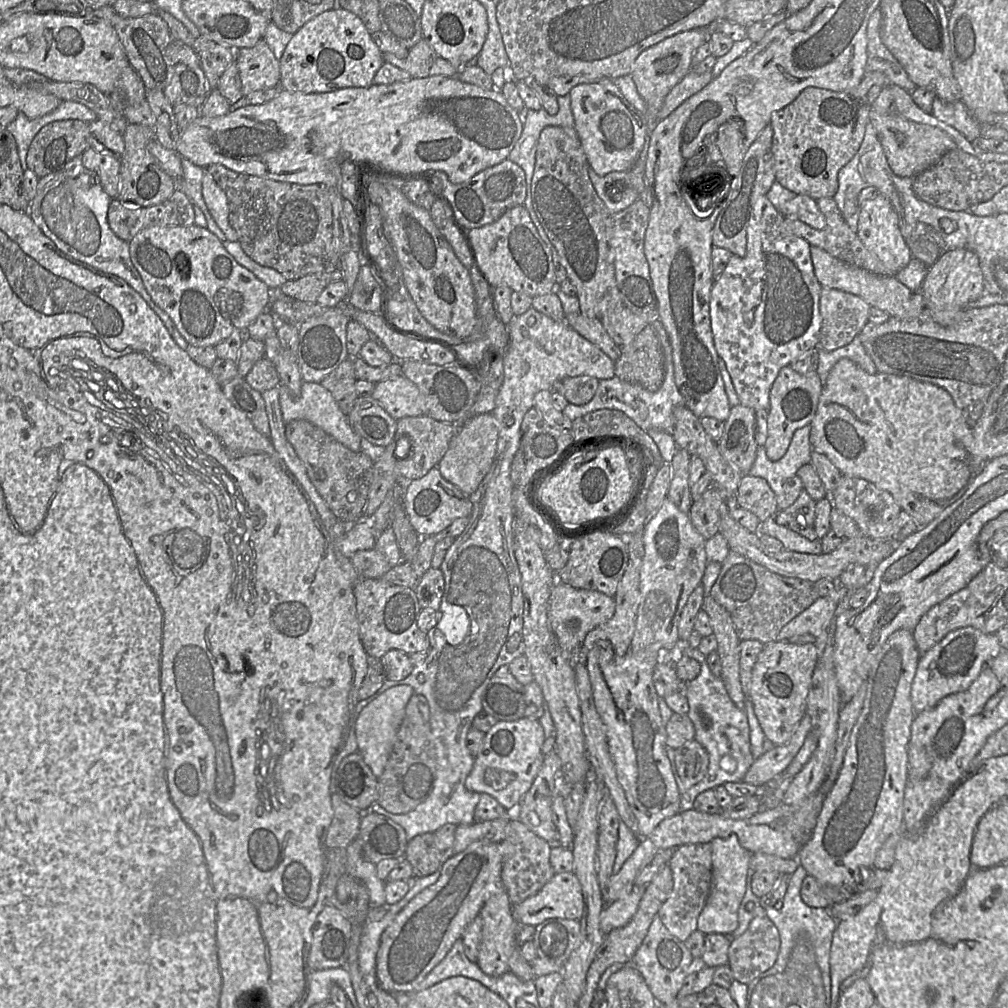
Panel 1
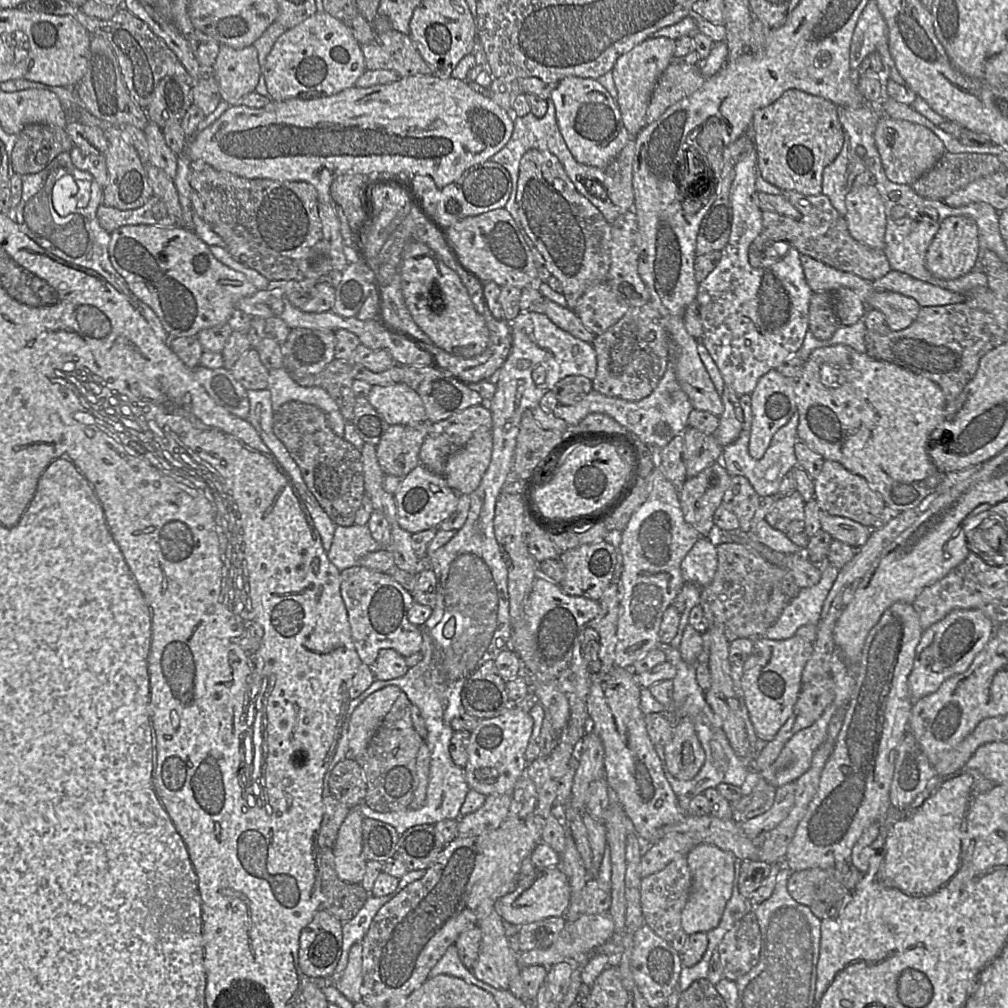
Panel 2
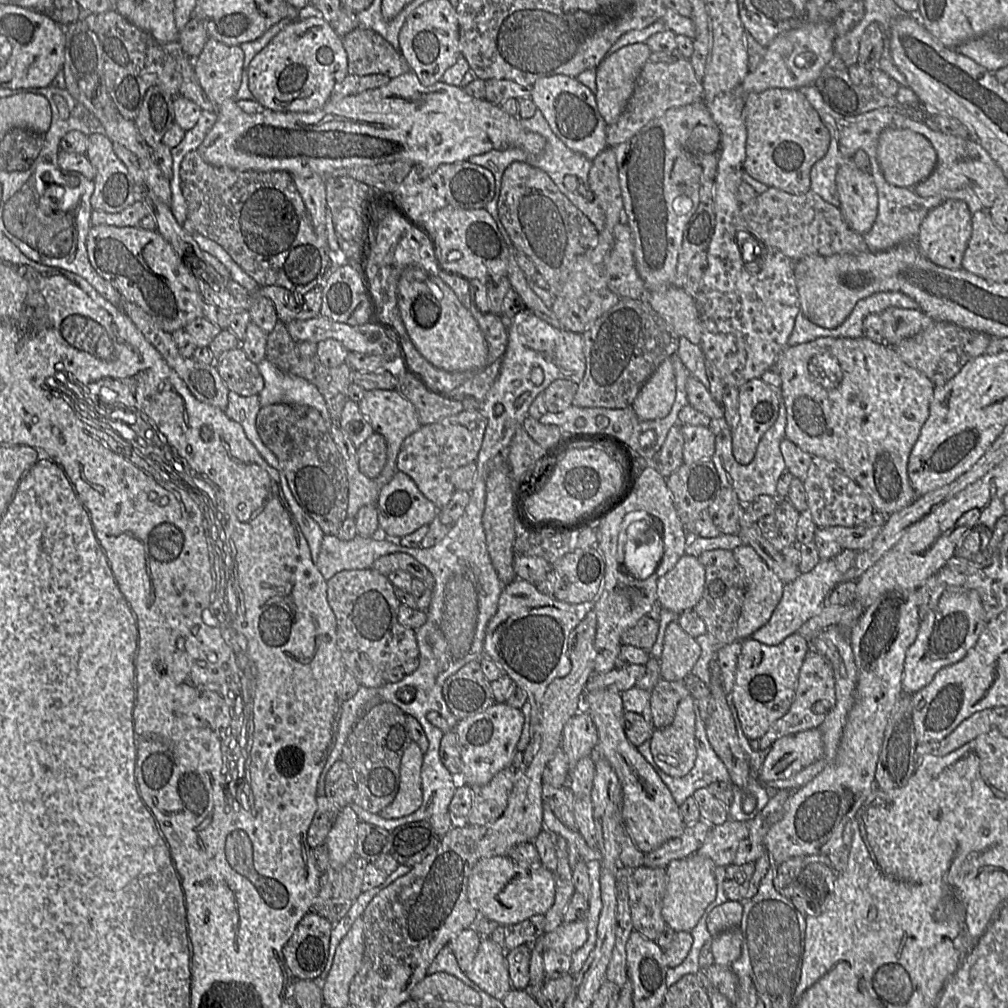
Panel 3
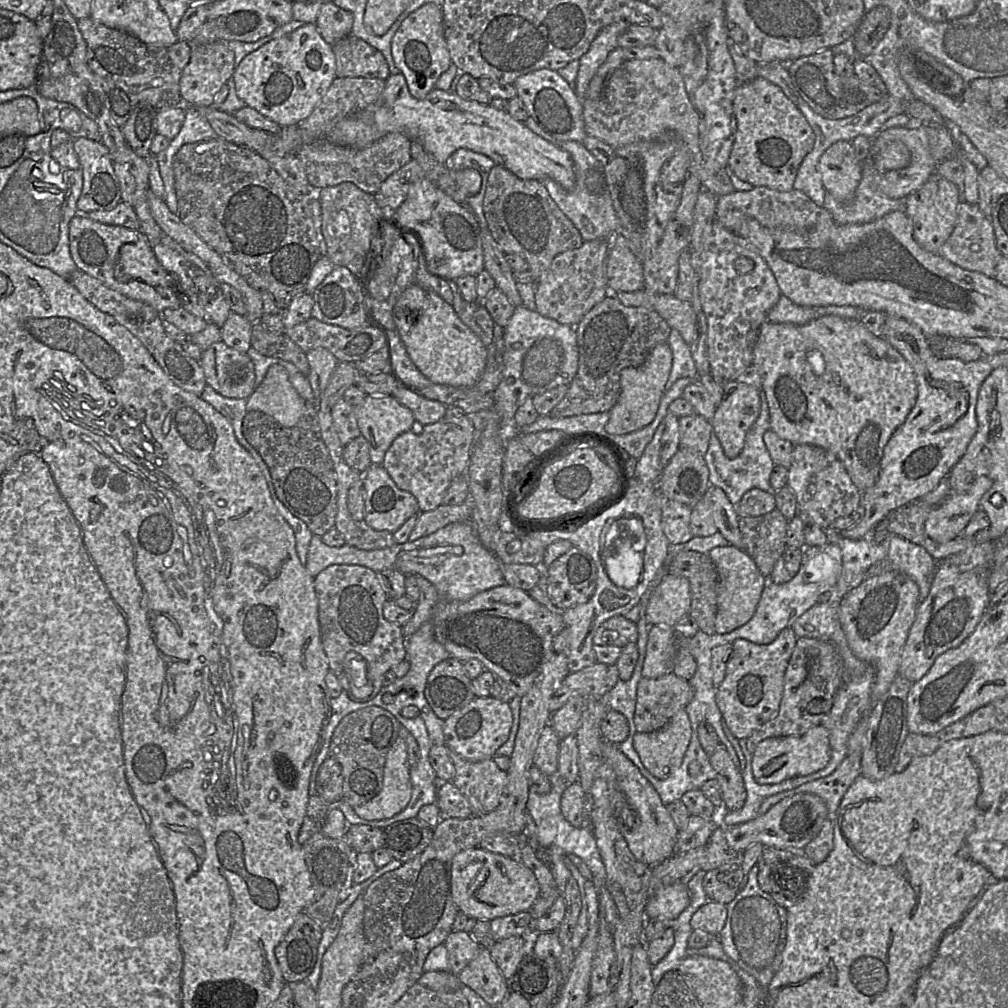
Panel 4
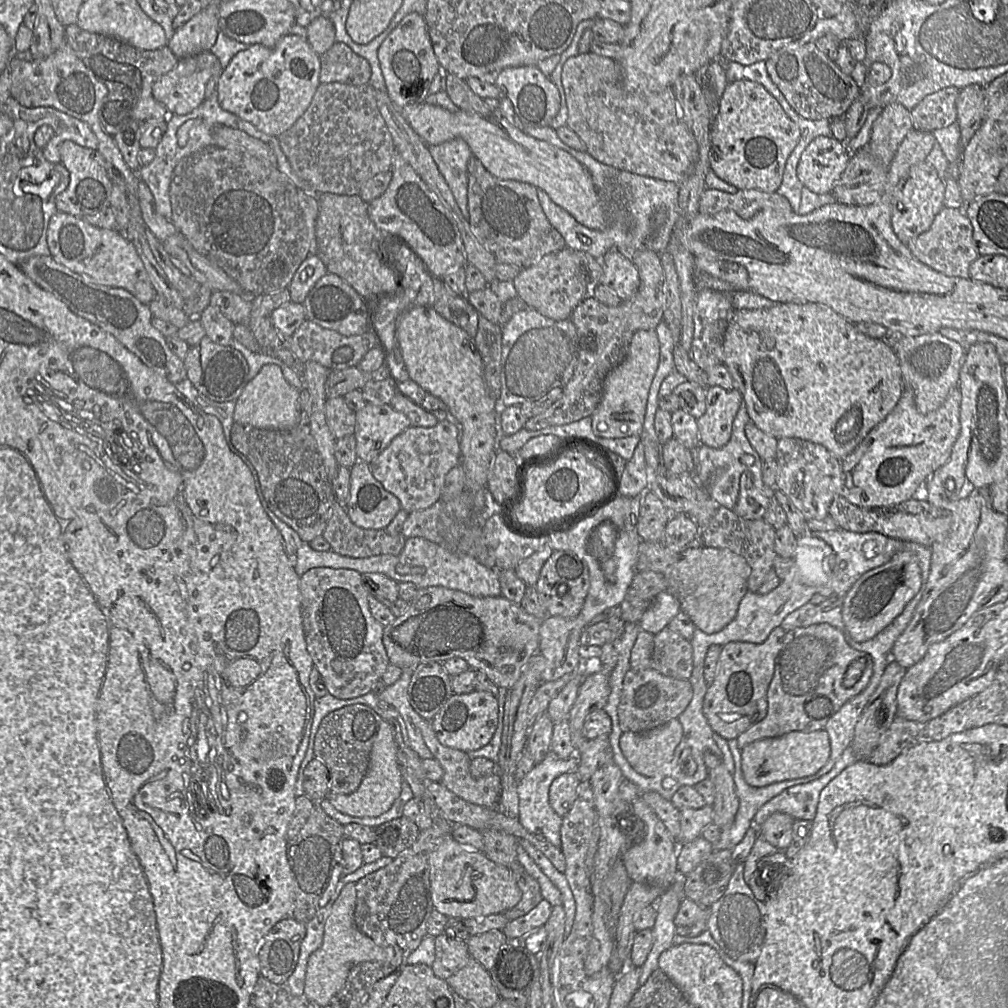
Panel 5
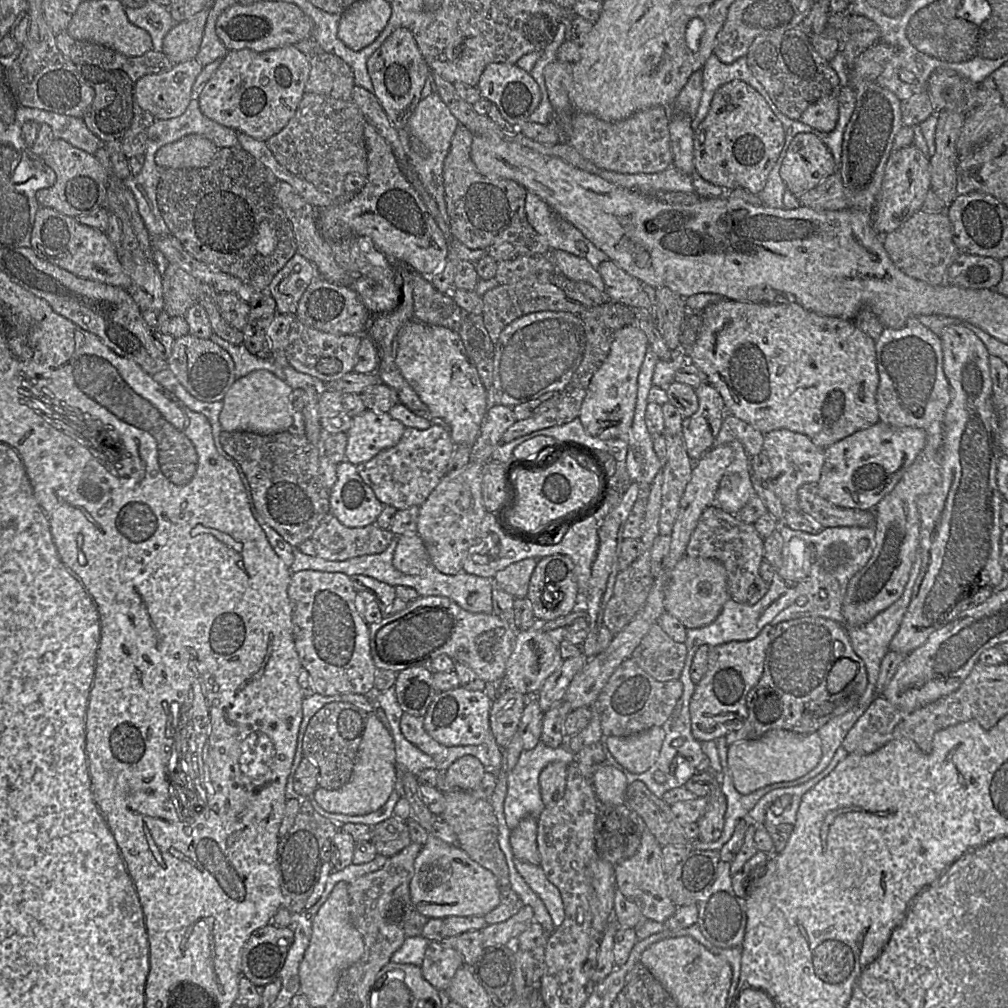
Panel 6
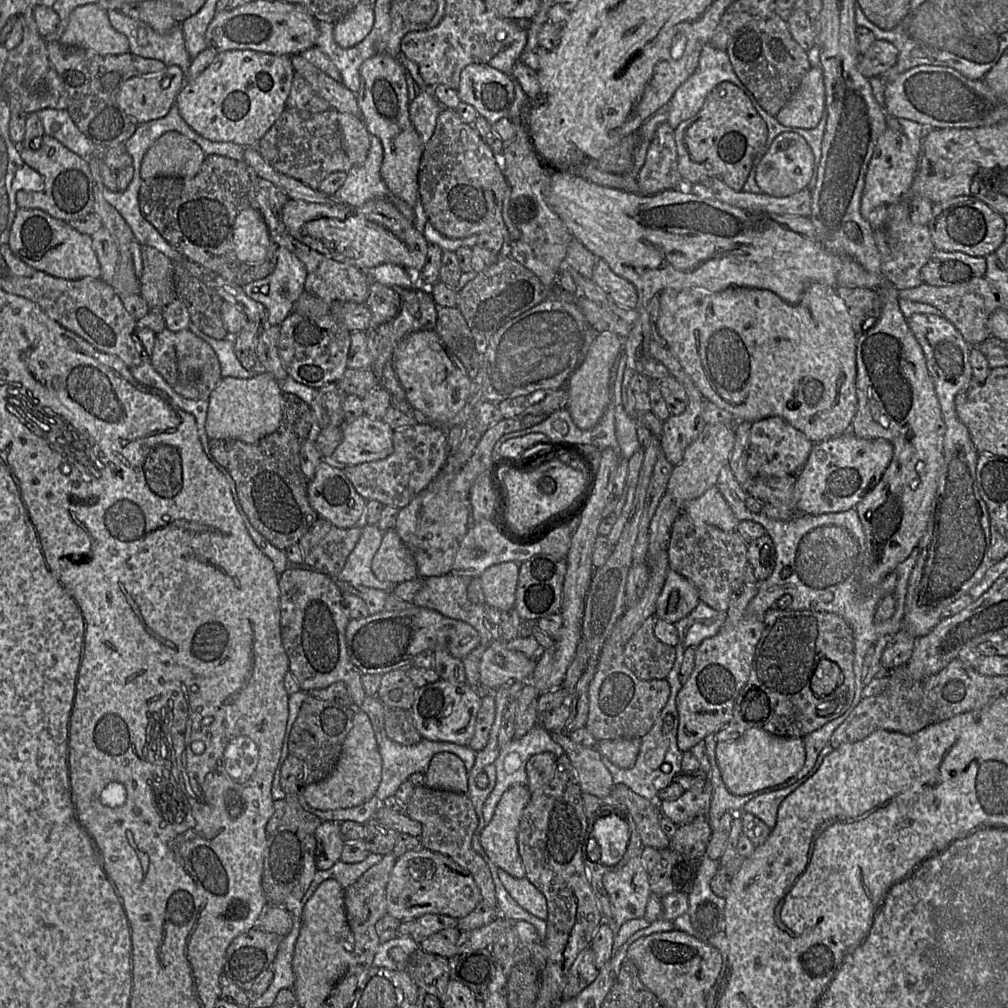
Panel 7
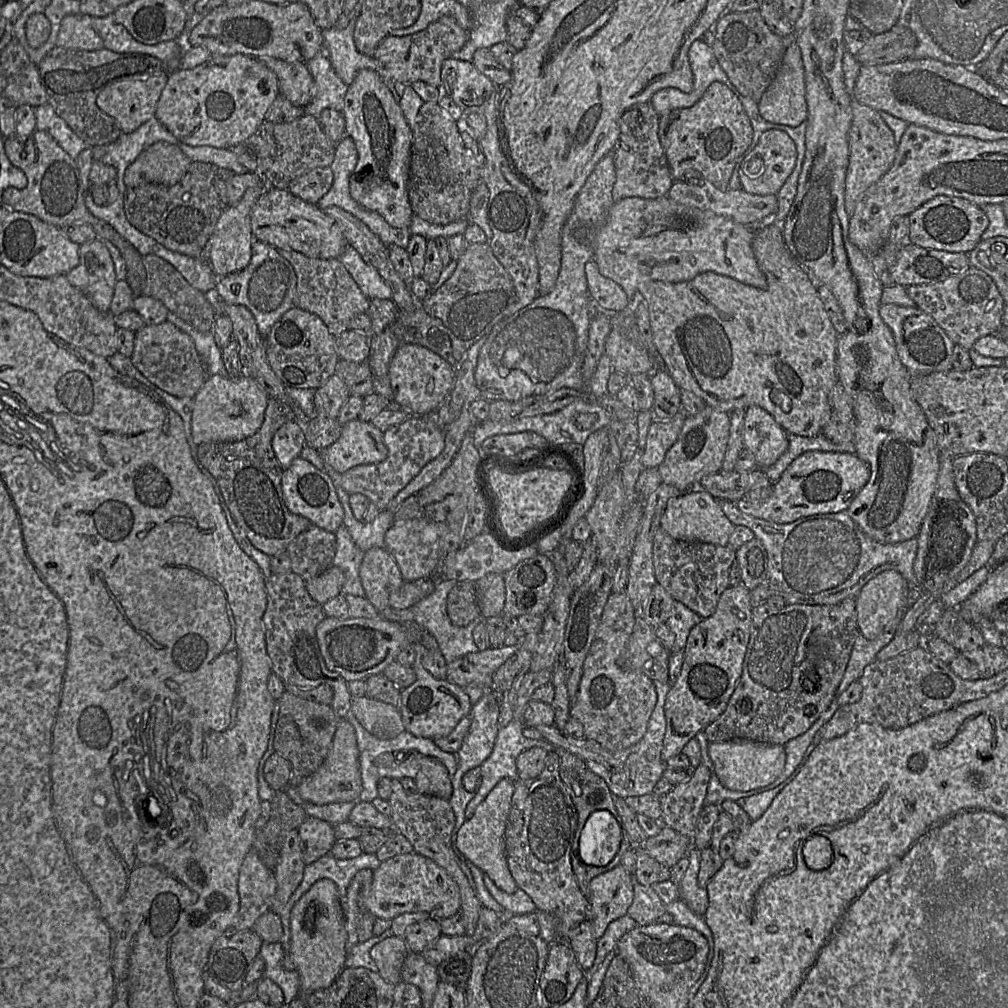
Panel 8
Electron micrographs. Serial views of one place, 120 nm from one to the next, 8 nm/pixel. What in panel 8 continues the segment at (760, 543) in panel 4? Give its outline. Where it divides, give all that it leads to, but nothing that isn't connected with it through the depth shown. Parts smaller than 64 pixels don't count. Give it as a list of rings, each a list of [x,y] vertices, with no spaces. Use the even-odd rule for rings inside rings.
[[[659,529],[653,540],[653,566],[656,581],[676,601],[703,619],[714,614],[721,594],[730,587],[729,571],[735,562],[735,550],[717,544],[683,541]]]

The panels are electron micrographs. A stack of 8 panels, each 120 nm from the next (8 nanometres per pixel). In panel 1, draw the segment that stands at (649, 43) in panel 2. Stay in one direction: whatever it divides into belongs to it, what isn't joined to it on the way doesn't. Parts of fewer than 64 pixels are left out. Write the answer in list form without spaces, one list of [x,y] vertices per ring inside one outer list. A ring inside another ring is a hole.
[[[696,28],[680,32],[648,47],[636,58],[629,76],[645,102],[646,120],[650,125],[650,132],[659,121],[658,112],[662,107],[665,96],[693,68],[693,53],[700,45],[708,41],[710,34],[709,28]]]

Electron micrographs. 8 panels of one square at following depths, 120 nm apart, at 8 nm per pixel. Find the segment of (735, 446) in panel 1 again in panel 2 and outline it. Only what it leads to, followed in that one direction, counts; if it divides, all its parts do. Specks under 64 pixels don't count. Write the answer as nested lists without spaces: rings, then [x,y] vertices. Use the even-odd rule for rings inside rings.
[[[725,388],[720,396],[724,411],[720,415],[719,426],[714,436],[718,443],[725,447],[739,438],[743,430],[744,413],[740,405],[739,395],[730,388]]]

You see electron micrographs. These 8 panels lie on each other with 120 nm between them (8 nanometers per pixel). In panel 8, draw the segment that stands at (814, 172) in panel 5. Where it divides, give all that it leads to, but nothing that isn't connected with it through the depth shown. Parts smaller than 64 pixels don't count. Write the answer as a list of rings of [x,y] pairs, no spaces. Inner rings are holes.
[[[767,130],[753,150],[742,161],[739,178],[741,189],[750,194],[776,194],[792,173],[797,159],[794,141],[782,130]]]

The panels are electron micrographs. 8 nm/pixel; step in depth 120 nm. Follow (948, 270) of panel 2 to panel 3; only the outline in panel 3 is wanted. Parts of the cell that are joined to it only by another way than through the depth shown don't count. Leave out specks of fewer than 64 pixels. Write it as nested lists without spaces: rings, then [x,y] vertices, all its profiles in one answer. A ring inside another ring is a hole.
[[[946,199],[932,208],[923,219],[917,245],[924,256],[937,266],[946,269],[962,269],[962,259],[972,233],[972,213],[962,200]]]

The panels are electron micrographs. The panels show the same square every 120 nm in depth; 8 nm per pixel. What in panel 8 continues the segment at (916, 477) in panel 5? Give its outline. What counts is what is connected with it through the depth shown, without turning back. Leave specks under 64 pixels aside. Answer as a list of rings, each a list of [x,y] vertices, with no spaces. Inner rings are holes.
[[[807,451],[797,457],[772,484],[772,493],[767,499],[738,500],[736,504],[745,514],[784,524],[805,516],[847,510],[869,478],[869,466],[854,453]]]

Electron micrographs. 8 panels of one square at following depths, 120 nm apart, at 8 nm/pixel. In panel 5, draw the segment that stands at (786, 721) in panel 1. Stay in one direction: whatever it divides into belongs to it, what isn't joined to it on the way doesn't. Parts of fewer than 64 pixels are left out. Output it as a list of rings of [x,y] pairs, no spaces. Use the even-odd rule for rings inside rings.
[[[779,626],[762,643],[729,642],[722,646],[715,678],[708,685],[703,701],[703,713],[716,734],[726,740],[736,739],[766,716],[767,690],[785,634],[786,631]]]

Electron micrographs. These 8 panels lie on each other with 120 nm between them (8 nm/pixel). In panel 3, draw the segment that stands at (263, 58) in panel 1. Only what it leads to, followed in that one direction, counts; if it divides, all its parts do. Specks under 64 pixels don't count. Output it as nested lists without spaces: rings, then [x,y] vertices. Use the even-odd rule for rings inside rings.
[[[209,38],[200,53],[194,59],[194,69],[198,81],[208,98],[219,106],[227,99],[235,99],[241,86],[244,66],[244,52],[240,46],[229,46],[214,38]]]

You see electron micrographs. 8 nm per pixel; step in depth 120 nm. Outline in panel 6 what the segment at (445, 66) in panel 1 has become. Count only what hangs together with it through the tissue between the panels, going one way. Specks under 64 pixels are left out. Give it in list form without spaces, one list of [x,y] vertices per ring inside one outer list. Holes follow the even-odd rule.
[[[324,51],[310,55],[310,72],[305,84],[306,93],[350,100],[354,86],[353,71],[342,58]]]

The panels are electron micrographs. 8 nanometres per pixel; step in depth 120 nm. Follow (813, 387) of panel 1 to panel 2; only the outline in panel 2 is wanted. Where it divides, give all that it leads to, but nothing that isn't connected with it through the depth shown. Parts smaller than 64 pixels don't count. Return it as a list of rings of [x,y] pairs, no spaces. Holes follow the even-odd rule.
[[[775,369],[761,377],[751,393],[752,424],[748,451],[754,459],[758,460],[764,456],[773,436],[797,412],[796,383],[796,378],[786,377]]]

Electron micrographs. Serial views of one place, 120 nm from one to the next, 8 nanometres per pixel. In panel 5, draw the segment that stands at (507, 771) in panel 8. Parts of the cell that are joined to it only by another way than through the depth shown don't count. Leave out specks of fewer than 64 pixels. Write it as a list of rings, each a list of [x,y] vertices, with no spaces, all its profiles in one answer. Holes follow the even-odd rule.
[[[550,752],[540,763],[535,765],[517,786],[519,808],[517,816],[518,821],[529,833],[536,837],[541,837],[549,843],[559,847],[561,844],[560,828],[563,818],[558,815],[550,805],[549,789],[555,778],[564,773],[574,772],[577,765],[578,760],[576,753],[570,758],[561,759],[553,752]]]

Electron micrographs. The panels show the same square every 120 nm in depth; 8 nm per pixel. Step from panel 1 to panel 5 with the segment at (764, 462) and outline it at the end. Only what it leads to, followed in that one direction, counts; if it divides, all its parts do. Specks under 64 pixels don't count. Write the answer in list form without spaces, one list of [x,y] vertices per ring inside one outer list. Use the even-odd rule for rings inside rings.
[[[742,405],[734,418],[731,438],[726,445],[721,448],[711,448],[706,445],[700,445],[695,451],[696,479],[699,483],[707,487],[711,497],[715,501],[729,510],[733,510],[735,507],[740,491],[740,478],[744,473],[751,477],[754,488],[761,492],[768,491],[768,488],[762,480],[761,457],[750,444],[744,431],[745,425],[749,422],[750,419],[747,410]],[[745,454],[754,456],[755,462],[752,465],[747,466],[742,463],[741,458]]]

